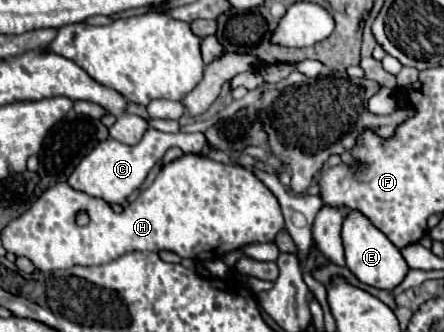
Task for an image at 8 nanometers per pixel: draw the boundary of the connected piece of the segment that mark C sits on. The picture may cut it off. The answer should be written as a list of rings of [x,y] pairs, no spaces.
[[[148,128],[144,138],[136,144],[136,146],[126,146],[114,138],[108,138],[104,142],[100,142],[90,154],[86,154],[86,158],[82,158],[82,162],[74,168],[74,172],[68,178],[68,184],[78,190],[84,192],[88,196],[94,198],[102,198],[110,204],[122,204],[128,200],[128,196],[140,188],[140,184],[146,180],[146,174],[152,170],[152,166],[162,160],[164,152],[172,146],[178,146],[184,154],[200,154],[202,146],[206,144],[204,134],[196,132],[196,134],[164,134],[158,132],[154,128]]]

